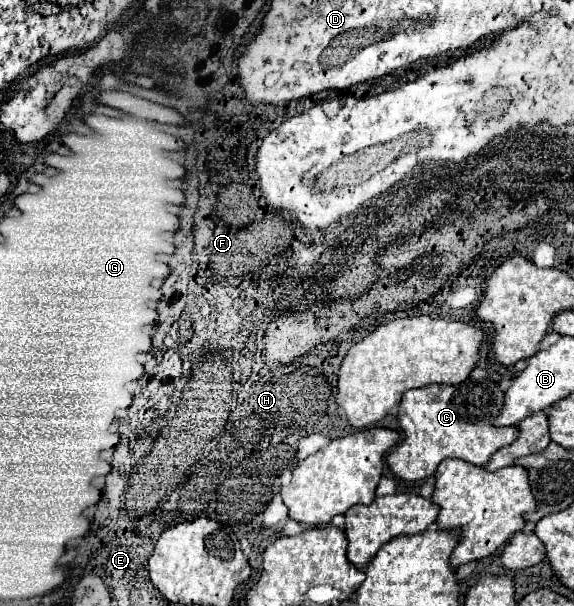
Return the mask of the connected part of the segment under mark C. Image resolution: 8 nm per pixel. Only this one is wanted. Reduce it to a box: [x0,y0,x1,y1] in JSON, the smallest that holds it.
[387,380,519,480]

